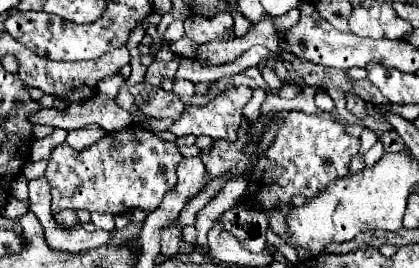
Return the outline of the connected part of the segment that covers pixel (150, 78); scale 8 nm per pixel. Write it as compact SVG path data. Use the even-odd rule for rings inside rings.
M174 57L174 61L170 61L170 63L154 61L154 63L148 67L148 71L146 71L146 81L158 87L164 79L172 79L172 77L176 75L178 61L180 61L180 57Z

